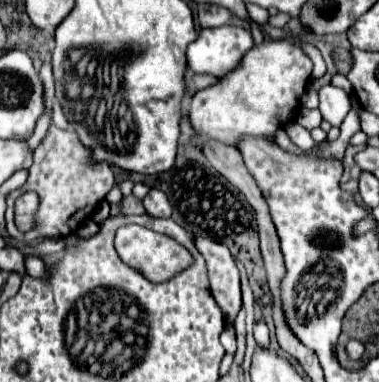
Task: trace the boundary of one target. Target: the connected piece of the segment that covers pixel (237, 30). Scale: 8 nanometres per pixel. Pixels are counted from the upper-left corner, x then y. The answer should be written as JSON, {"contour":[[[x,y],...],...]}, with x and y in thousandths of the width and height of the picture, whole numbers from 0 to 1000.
{"contour":[[[586,65],[533,76],[522,102],[491,128],[496,175],[512,191],[591,202],[639,165],[639,149],[665,128],[665,118],[660,81],[639,71]]]}

